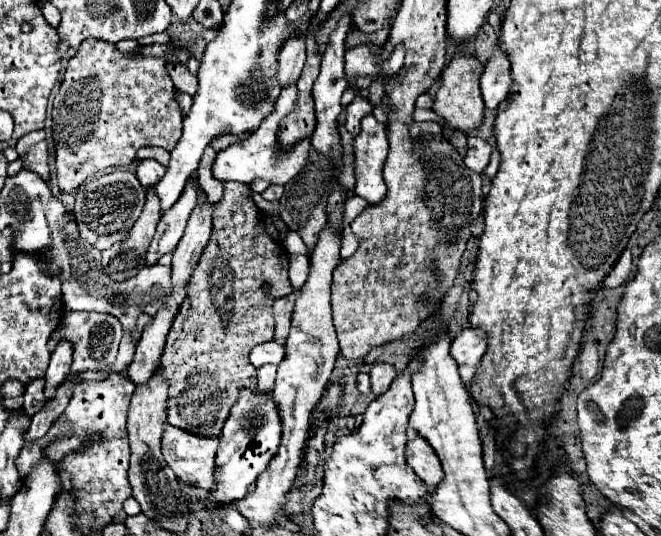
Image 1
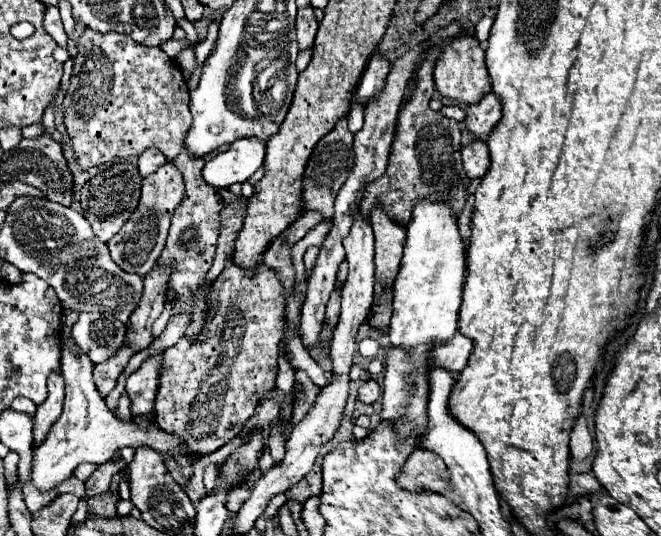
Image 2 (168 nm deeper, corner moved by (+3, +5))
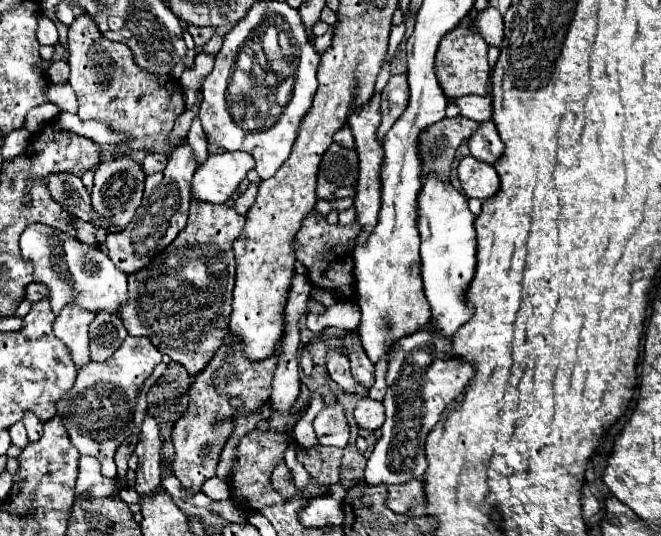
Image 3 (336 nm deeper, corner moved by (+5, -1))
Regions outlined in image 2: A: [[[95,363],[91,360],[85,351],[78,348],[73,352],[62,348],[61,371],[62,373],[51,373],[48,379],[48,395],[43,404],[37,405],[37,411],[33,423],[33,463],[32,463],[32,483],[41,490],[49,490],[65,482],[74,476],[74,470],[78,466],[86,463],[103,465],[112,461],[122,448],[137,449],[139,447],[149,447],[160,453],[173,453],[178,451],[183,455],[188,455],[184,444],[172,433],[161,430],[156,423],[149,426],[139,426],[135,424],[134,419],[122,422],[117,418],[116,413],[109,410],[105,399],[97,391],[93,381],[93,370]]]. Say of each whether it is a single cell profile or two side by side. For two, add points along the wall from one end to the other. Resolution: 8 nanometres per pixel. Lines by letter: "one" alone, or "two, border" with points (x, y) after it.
A: two, border (62, 373), (64, 397), (61, 415), (54, 422), (44, 440), (34, 447)

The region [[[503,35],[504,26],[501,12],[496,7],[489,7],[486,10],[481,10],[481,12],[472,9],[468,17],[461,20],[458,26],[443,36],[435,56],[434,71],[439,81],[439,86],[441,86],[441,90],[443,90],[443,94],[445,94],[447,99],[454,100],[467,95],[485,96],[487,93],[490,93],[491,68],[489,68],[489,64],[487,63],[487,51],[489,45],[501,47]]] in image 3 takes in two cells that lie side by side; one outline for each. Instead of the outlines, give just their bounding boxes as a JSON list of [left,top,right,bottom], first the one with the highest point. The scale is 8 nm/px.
[[468,7,504,47],[434,17,491,100]]

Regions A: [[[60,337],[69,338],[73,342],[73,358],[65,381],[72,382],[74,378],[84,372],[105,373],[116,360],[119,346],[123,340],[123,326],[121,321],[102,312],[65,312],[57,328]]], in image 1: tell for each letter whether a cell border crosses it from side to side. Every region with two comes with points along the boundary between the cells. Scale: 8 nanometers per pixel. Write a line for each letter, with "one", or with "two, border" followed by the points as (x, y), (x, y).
A: one

